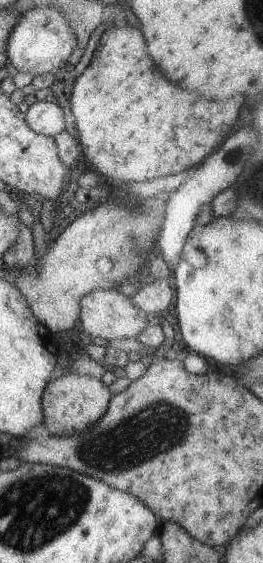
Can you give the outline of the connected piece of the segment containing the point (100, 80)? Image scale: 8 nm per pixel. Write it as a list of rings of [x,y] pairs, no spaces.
[[[126,24],[123,27],[112,27],[103,32],[103,36],[100,38],[97,49],[94,52],[95,57],[92,58],[88,67],[80,74],[74,82],[73,91],[70,96],[70,104],[72,114],[75,116],[75,122],[77,129],[79,130],[79,142],[84,148],[86,158],[94,166],[98,174],[104,174],[108,178],[114,180],[120,180],[120,182],[144,182],[145,180],[152,180],[152,178],[160,178],[160,176],[168,176],[168,174],[175,174],[175,172],[181,172],[191,167],[197,167],[208,154],[212,154],[216,150],[216,146],[228,137],[230,130],[220,130],[220,126],[234,126],[236,120],[238,120],[238,114],[240,114],[240,108],[244,102],[244,96],[236,94],[228,100],[222,100],[222,102],[214,102],[214,100],[206,100],[206,98],[200,98],[192,92],[186,92],[186,90],[180,90],[178,86],[170,84],[164,76],[162,76],[162,70],[156,68],[156,64],[152,62],[152,58],[148,56],[146,52],[146,40],[142,36],[140,29]]]

